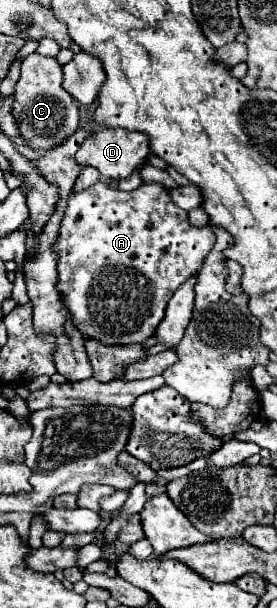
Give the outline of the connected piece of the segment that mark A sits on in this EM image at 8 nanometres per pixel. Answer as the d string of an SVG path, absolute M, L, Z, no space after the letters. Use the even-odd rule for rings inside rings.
M97 182L89 188L85 188L83 192L71 192L69 196L69 204L67 204L67 212L63 216L61 228L59 228L59 290L63 292L63 304L67 304L67 308L73 314L73 324L85 334L91 336L99 342L105 344L133 344L133 342L145 342L147 338L151 338L155 334L155 328L159 326L159 322L165 316L165 308L167 302L171 300L171 296L175 294L175 290L187 280L191 278L197 270L199 264L203 264L207 252L211 250L211 246L215 244L215 234L213 228L207 224L203 228L191 226L187 220L187 212L177 208L171 198L167 196L167 190L161 184L143 184L133 192L123 192L123 190L111 190L105 184Z

